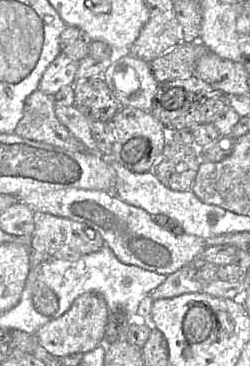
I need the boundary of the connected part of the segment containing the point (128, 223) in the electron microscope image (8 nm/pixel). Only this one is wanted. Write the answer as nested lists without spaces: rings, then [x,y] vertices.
[[[77,188],[52,191],[34,191],[27,196],[16,198],[33,212],[50,213],[87,225],[97,231],[117,259],[126,265],[168,276],[180,270],[207,247],[205,239],[181,234],[174,235],[155,224],[151,215],[143,209],[121,201],[114,193],[91,191]]]

